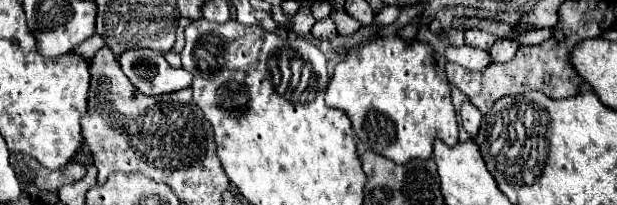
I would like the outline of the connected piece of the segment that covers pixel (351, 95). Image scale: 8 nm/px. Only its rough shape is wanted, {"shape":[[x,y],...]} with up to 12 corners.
{"shape":[[397,35],[347,53],[325,103],[397,165],[457,143],[447,59]]}

